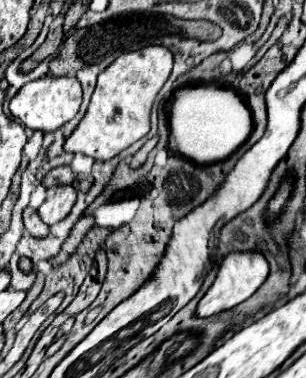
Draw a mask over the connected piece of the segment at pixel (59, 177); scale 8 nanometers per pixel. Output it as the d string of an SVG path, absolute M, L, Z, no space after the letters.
M62 165L62 167L56 167L52 171L46 173L42 185L48 189L48 187L54 187L54 185L68 185L76 179L76 173L72 171L70 165Z

